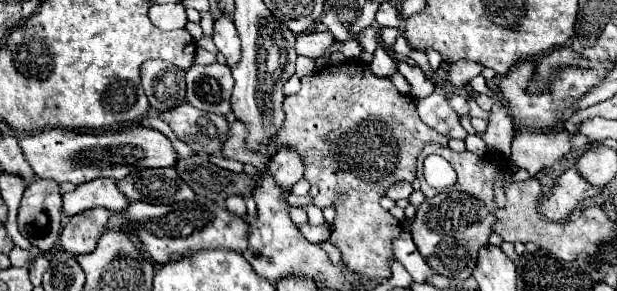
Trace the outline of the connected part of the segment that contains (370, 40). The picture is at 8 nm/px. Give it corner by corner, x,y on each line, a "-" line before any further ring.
368,27
368,29
364,29
364,31
362,31
360,45
364,47
364,51
374,53
374,51
376,51
376,47
380,45
380,35
378,35
378,29
376,29
376,27

